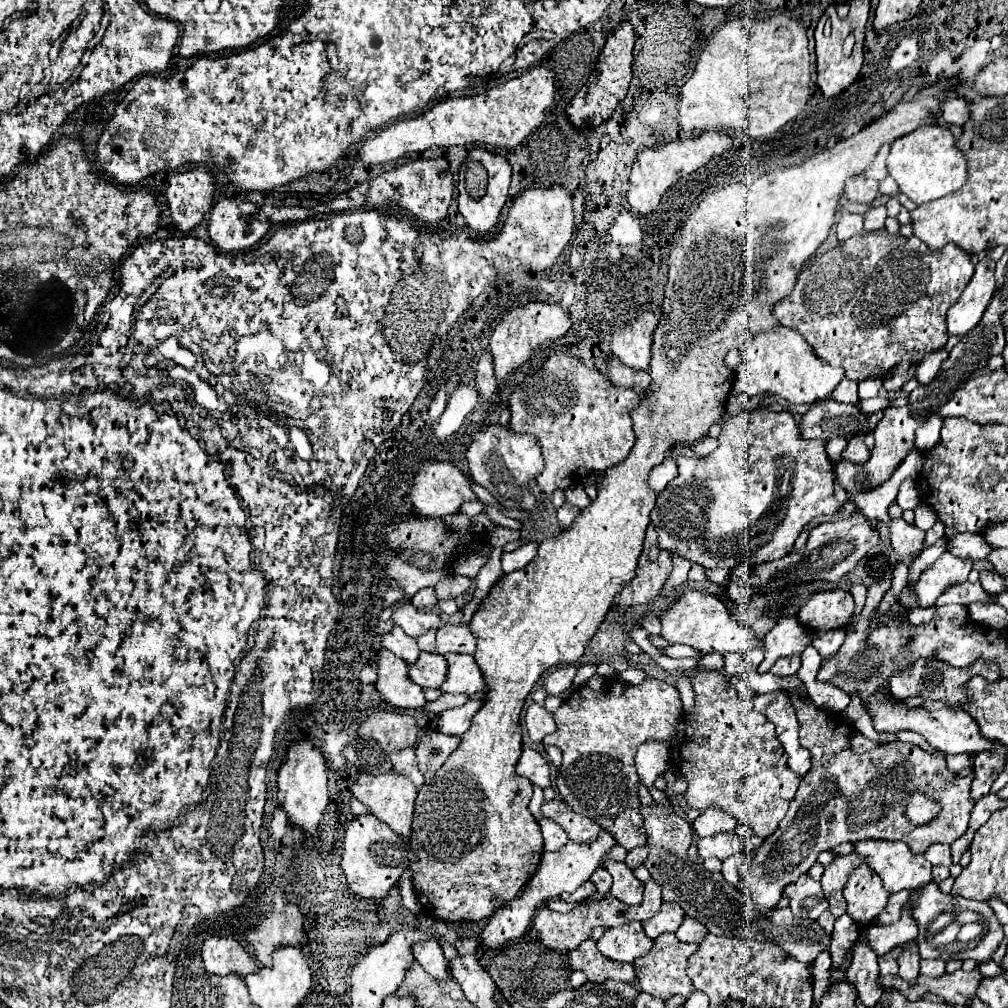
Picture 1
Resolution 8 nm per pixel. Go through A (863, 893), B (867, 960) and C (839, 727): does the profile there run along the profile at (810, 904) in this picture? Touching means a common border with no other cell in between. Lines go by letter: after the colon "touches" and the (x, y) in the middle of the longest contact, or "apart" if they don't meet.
A: apart
B: apart
C: touches (792, 882)

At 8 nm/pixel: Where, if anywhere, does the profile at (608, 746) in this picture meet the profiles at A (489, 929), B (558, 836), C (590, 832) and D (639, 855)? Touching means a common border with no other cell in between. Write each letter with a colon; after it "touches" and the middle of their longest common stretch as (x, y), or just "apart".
A: touches (611, 835)
B: apart
C: touches (583, 814)
D: touches (637, 847)

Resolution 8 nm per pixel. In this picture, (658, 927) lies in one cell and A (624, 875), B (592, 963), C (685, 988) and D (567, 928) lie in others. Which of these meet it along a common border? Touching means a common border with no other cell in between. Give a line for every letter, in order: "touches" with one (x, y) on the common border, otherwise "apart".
A: apart
B: apart
C: touches (663, 933)
D: touches (655, 913)

